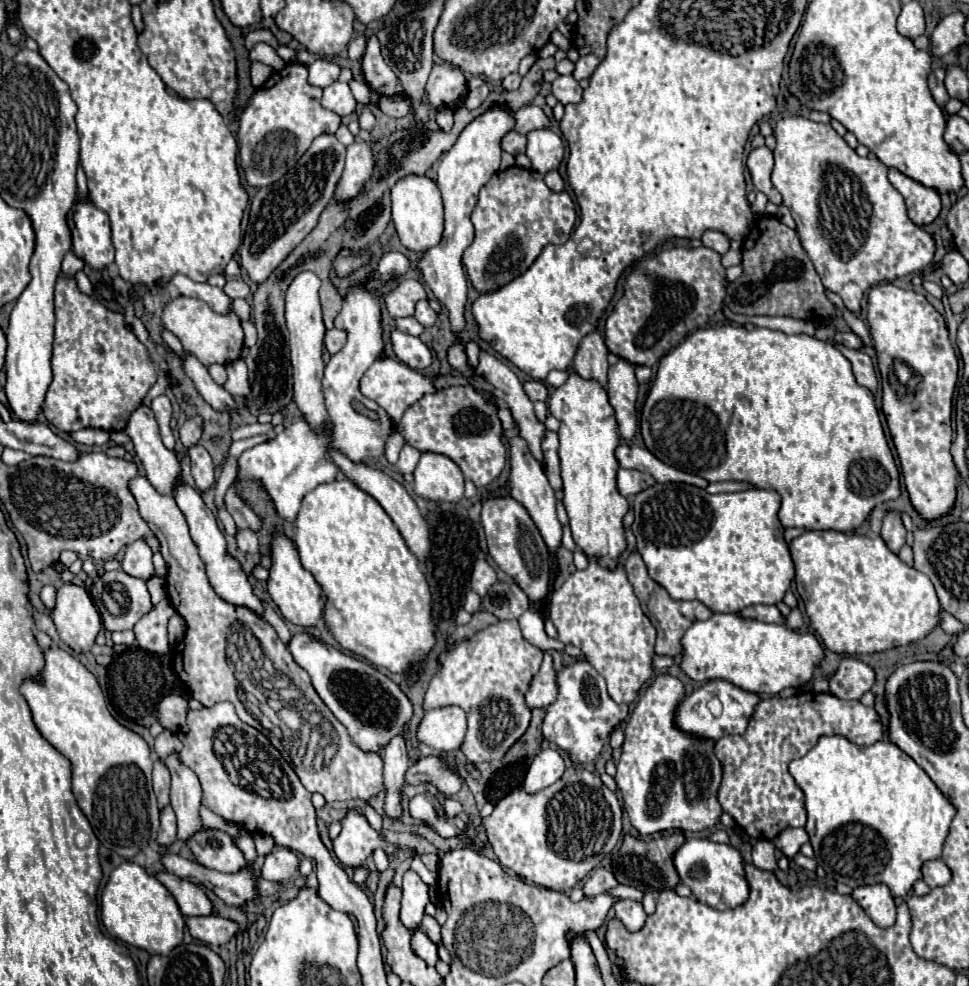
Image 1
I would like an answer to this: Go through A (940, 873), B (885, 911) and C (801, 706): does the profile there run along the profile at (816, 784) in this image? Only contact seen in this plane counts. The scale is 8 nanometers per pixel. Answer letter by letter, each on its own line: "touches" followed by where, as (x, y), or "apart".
A: touches (923, 864)
B: touches (877, 883)
C: touches (807, 753)

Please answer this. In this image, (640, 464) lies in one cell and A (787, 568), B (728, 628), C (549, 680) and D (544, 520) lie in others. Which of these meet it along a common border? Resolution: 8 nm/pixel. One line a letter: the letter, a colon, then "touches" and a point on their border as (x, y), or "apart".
A: touches (682, 482)
B: apart
C: apart
D: apart

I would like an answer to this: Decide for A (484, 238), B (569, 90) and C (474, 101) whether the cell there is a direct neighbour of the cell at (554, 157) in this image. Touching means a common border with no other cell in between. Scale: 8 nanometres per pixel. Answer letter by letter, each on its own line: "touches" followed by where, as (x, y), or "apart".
A: touches (537, 171)
B: apart
C: apart

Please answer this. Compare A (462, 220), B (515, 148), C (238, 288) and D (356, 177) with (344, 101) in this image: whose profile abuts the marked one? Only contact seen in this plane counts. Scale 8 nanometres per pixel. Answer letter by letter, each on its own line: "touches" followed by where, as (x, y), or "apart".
A: apart
B: apart
C: apart
D: apart

